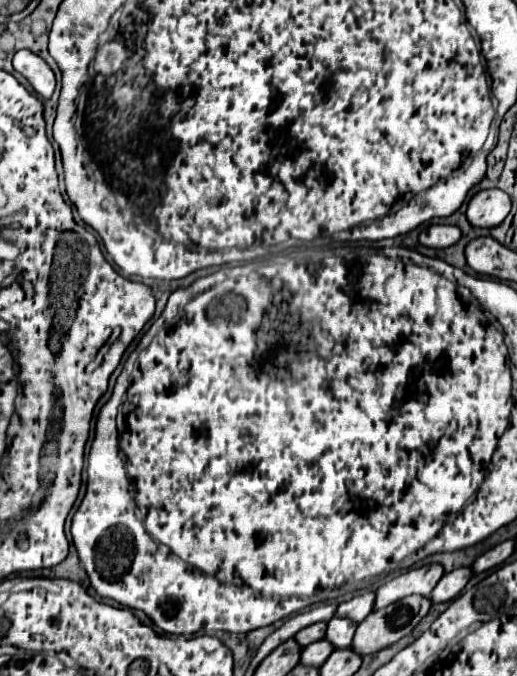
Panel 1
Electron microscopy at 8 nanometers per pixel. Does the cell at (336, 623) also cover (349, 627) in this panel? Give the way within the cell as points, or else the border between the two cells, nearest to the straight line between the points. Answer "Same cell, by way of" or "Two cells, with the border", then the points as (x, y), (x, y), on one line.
Same cell, by way of (343, 627)

